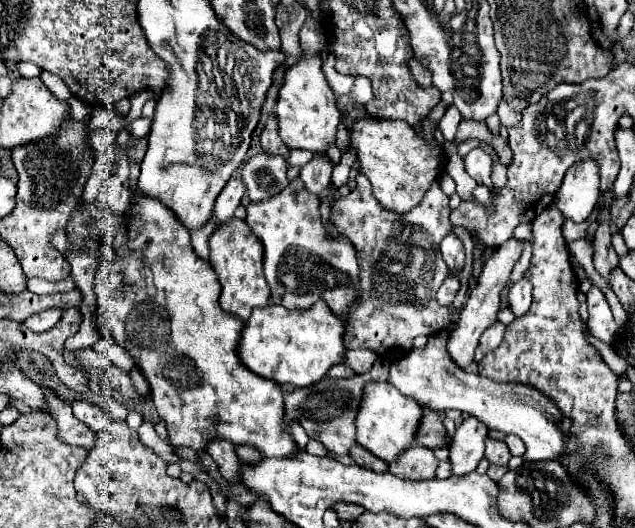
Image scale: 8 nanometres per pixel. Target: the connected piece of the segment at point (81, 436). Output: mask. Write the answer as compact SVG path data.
M47 389L47 409L49 413L55 417L57 427L59 427L59 439L67 441L69 445L79 445L85 449L91 449L91 445L95 445L95 437L97 433L91 433L91 429L87 429L87 425L83 425L71 411L71 405L63 403L61 397L57 397L51 389Z

